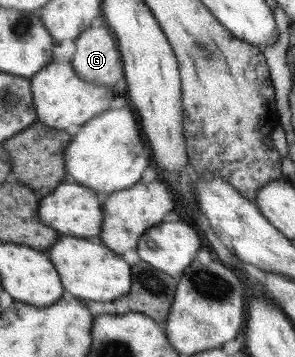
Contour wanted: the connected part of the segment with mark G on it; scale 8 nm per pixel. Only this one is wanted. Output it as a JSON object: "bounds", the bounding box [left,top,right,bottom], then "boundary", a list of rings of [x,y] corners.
{"bounds":[72,28,122,88],"boundary":[[[87,28],[75,39],[76,52],[72,58],[76,74],[86,82],[111,88],[122,80],[122,55],[116,48],[114,32],[108,28]]]}

